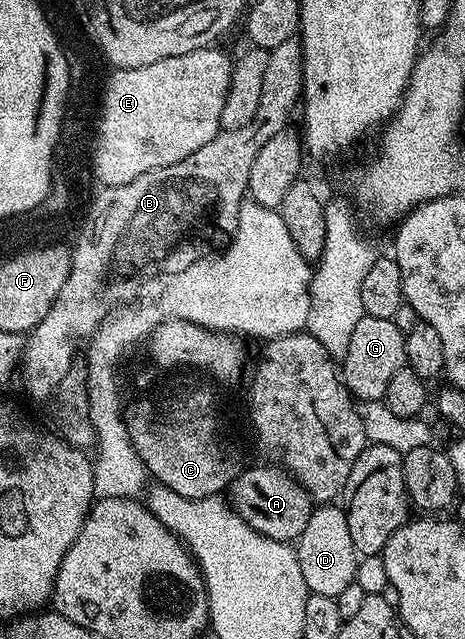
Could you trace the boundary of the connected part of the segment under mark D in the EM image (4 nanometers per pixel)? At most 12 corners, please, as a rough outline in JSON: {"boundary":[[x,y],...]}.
{"boundary":[[313,507],[294,547],[309,593],[356,583],[343,507]]}

